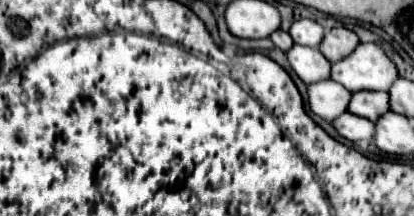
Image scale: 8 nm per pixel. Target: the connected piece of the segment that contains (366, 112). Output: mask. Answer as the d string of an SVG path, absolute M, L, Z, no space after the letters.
M375 91L353 93L349 111L369 121L377 121L381 115L385 115L385 111L389 111L389 93L375 93Z

